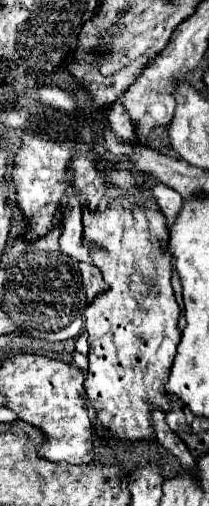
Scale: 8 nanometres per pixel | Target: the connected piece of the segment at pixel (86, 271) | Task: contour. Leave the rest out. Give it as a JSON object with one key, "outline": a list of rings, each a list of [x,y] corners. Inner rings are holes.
{"outline":[[[79,263],[79,271],[81,271],[81,279],[83,279],[87,299],[91,301],[97,295],[97,291],[101,291],[101,287],[105,287],[105,281],[101,277],[99,267],[95,267],[91,263]]]}

